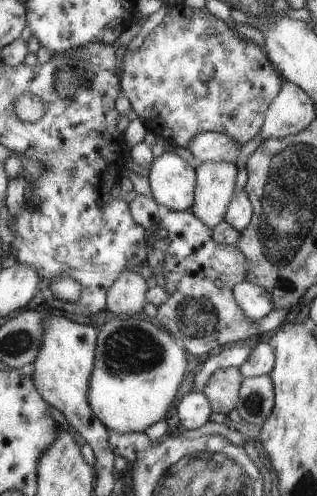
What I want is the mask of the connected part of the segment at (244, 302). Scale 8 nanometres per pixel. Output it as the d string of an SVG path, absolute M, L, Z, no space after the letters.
M243 281L235 285L232 292L237 305L244 310L245 317L254 322L274 309L271 294L263 286Z

